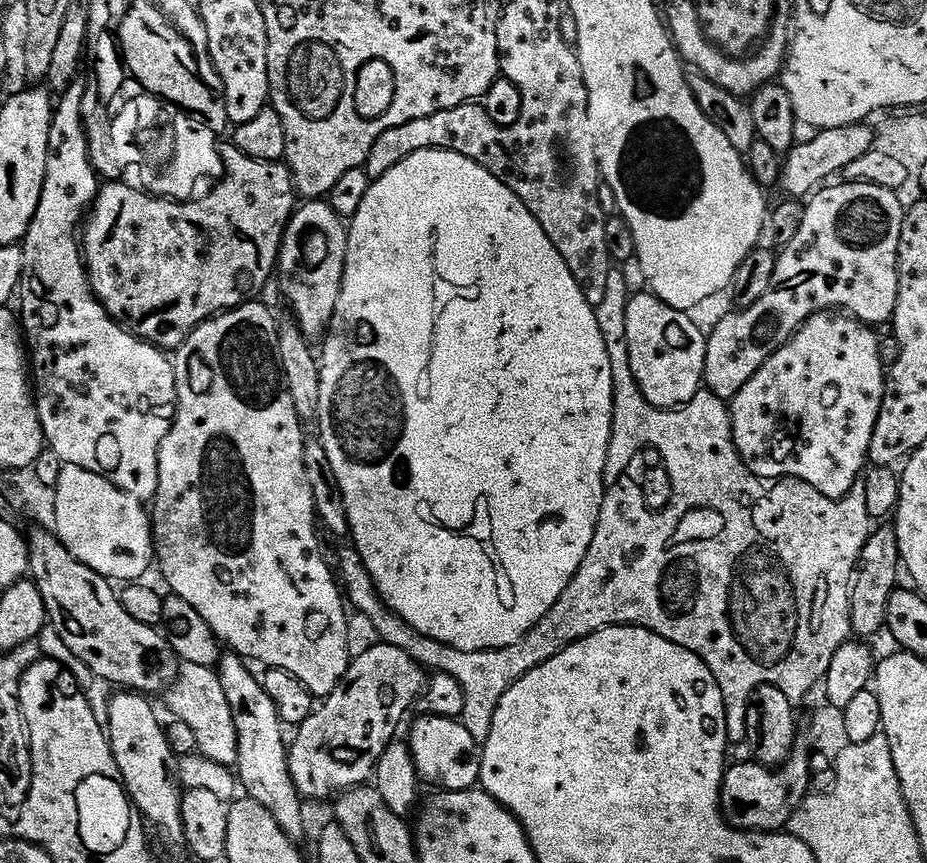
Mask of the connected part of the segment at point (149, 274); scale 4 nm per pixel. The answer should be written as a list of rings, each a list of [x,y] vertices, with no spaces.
[[[234,146],[226,152],[226,171],[222,179],[215,185],[217,187],[209,196],[201,195],[199,198],[180,203],[177,200],[163,199],[158,195],[149,194],[147,191],[139,192],[128,184],[108,184],[99,189],[96,201],[91,205],[90,215],[87,217],[88,229],[82,232],[82,251],[86,257],[88,273],[92,290],[97,299],[104,305],[109,316],[121,322],[127,322],[131,331],[135,332],[142,340],[155,344],[157,348],[165,350],[179,349],[181,344],[188,341],[188,335],[199,326],[218,316],[230,308],[236,308],[257,299],[259,292],[268,284],[272,272],[277,271],[280,259],[280,245],[284,242],[284,230],[292,218],[294,209],[298,204],[296,181],[292,178],[292,171],[287,163],[273,162],[271,160],[255,160],[246,153],[238,151]]]

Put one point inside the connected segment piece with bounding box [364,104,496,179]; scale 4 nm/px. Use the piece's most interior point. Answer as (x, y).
(457, 129)

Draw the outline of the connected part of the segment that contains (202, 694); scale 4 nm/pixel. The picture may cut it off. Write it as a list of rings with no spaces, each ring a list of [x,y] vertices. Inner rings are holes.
[[[187,665],[181,671],[181,679],[175,685],[173,694],[176,698],[174,704],[179,709],[179,719],[189,724],[196,733],[199,753],[223,766],[235,765],[239,761],[236,726],[227,693],[222,689],[219,673],[211,667]]]

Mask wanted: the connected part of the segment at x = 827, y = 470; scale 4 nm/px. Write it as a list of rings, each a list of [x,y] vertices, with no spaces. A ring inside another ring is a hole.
[[[840,310],[815,312],[792,335],[790,342],[774,353],[780,364],[788,364],[788,376],[784,376],[788,384],[784,384],[784,388],[788,388],[792,404],[784,408],[784,416],[776,412],[776,416],[768,416],[768,420],[756,420],[756,468],[764,472],[761,480],[804,480],[831,500],[843,500],[857,487],[869,463],[870,442],[874,438],[874,426],[880,417],[886,387],[886,367],[879,358],[881,337],[876,336],[876,332],[875,327]],[[792,431],[796,431],[796,440],[784,440],[784,435]],[[788,451],[792,451],[792,456],[783,456],[783,452]],[[768,452],[776,456],[772,472],[768,472]]]

